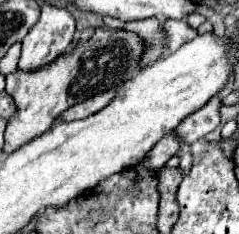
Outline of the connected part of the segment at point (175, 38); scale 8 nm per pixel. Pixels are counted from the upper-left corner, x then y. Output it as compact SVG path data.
M166 20L166 22L164 22L164 30L166 30L166 34L168 34L166 42L168 42L170 50L172 50L172 48L180 48L182 44L186 44L186 42L190 42L194 36L198 36L196 28L188 26L188 24L182 22L182 20Z

